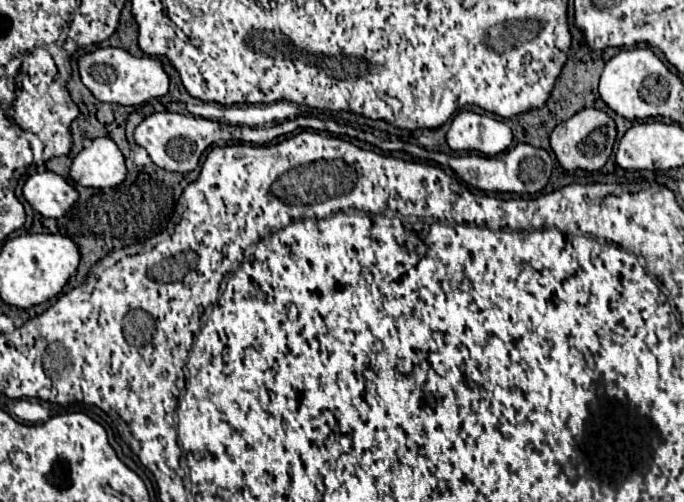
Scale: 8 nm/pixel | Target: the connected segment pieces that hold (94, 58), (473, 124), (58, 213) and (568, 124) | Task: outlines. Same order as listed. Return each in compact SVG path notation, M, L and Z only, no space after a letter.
M97 48L79 60L79 72L83 84L101 102L115 102L121 106L141 106L151 98L161 98L169 92L169 74L163 62L153 56L133 56L123 48Z
M461 110L449 126L447 144L457 152L473 150L485 156L497 156L513 144L513 132L493 116Z
M43 172L25 182L23 198L45 218L63 218L77 202L79 192L63 176Z
M585 108L571 116L569 120L561 122L553 132L551 132L551 148L555 150L555 156L559 164L565 170L599 170L605 166L613 152L613 144L617 138L617 124L611 116L607 116L603 110L597 108Z

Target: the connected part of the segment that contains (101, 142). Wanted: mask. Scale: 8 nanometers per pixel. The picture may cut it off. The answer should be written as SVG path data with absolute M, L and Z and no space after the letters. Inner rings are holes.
M95 138L71 164L71 178L81 186L111 188L121 184L125 176L125 156L111 138Z

